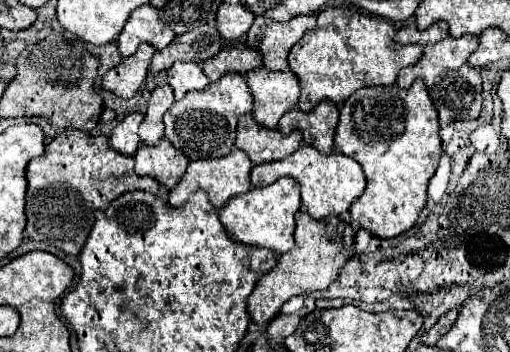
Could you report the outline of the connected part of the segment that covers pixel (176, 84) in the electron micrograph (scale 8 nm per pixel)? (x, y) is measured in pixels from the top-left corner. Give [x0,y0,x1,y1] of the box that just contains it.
[168,61,210,101]

